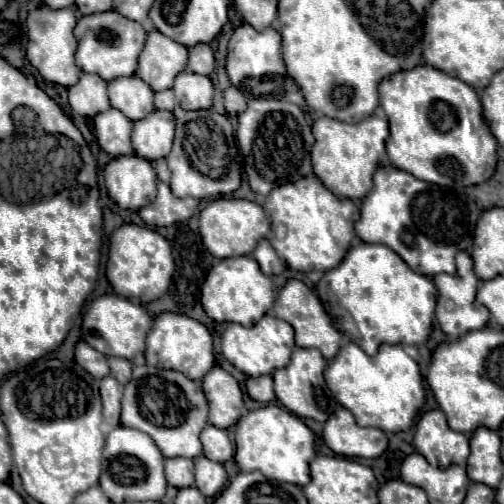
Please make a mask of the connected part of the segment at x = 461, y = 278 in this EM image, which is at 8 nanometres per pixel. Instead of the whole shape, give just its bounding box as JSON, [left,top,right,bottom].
[433,253,489,339]

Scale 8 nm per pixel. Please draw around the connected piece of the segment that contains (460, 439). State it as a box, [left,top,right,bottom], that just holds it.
[413,409,469,469]

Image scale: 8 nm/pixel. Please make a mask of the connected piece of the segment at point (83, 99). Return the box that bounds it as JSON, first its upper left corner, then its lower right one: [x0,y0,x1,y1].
[69,73,111,117]

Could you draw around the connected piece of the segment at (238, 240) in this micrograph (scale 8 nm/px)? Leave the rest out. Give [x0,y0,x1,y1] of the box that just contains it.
[199,197,271,259]

